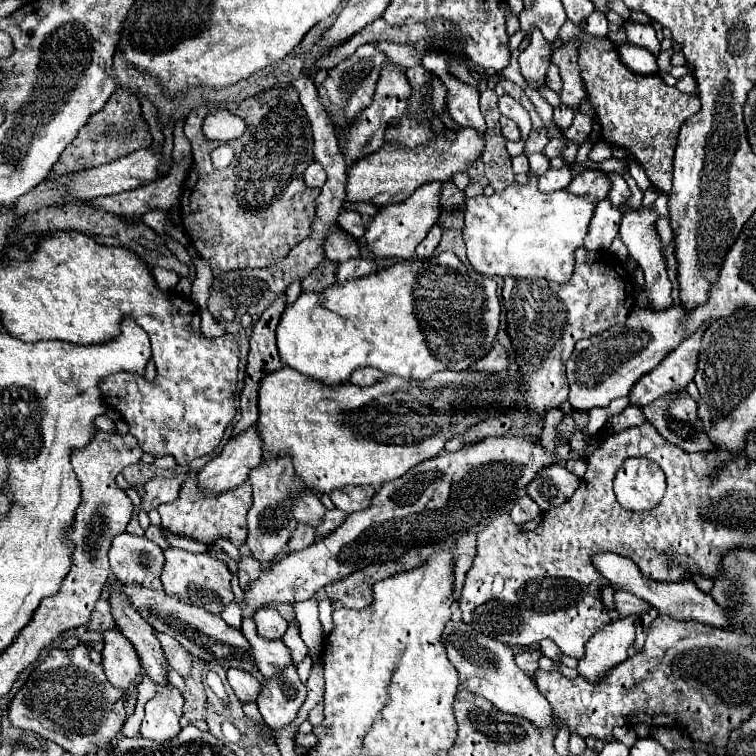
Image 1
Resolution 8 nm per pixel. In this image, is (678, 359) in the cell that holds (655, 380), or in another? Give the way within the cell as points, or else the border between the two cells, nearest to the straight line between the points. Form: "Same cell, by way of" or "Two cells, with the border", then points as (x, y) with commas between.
Same cell, by way of (669, 366)

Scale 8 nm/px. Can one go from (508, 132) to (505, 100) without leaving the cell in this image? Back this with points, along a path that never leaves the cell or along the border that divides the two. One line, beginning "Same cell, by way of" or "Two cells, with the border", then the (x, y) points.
Two cells, with the border (502, 115), (507, 116), (507, 118), (510, 118), (511, 120), (514, 120), (517, 123), (522, 139)

